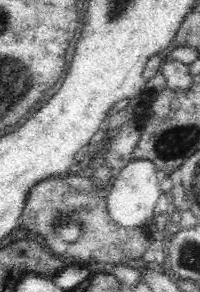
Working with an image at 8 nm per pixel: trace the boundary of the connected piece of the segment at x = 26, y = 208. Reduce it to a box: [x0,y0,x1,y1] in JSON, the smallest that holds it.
[20,175,152,265]

